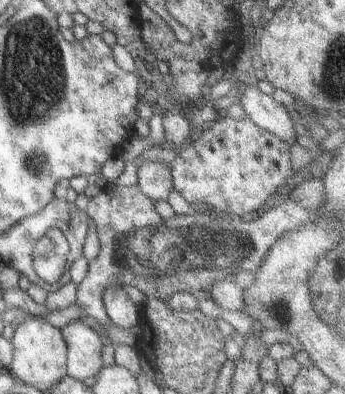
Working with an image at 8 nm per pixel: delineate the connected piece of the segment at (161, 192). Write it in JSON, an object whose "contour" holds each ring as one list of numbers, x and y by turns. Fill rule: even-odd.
{"contour":[[140,160,137,167,136,181,142,195,155,201,167,201,171,186,169,166,164,163]]}

